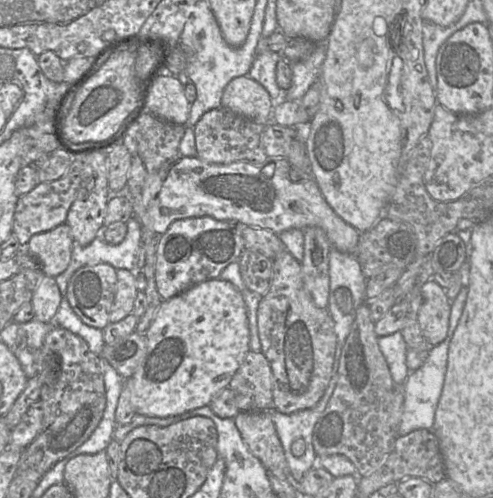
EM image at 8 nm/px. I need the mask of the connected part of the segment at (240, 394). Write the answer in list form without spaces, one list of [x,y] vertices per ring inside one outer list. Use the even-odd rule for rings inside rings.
[[[249,351],[229,386],[235,394],[241,412],[270,411],[273,409],[273,374],[262,352]]]

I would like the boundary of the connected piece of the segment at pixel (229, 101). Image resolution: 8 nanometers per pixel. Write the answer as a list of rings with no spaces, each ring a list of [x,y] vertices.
[[[248,75],[232,79],[224,88],[221,107],[256,123],[274,123],[274,103],[267,90]]]

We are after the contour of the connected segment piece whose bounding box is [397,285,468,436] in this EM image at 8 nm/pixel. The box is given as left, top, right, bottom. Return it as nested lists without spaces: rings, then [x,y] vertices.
[[[464,285],[456,298],[451,301],[451,313],[449,317],[449,327],[446,338],[438,345],[429,349],[428,357],[424,364],[415,371],[409,373],[404,386],[403,412],[397,435],[403,436],[416,429],[432,430],[435,419],[435,412],[442,393],[448,362],[448,350],[454,331],[463,313],[468,295],[468,287]]]

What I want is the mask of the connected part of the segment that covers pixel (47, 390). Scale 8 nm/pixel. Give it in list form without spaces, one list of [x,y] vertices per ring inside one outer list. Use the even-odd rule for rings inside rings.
[[[57,326],[45,337],[39,354],[39,372],[43,405],[43,426],[36,438],[23,449],[15,476],[39,482],[58,461],[82,445],[102,419],[106,390],[101,357],[94,354],[86,341]]]

